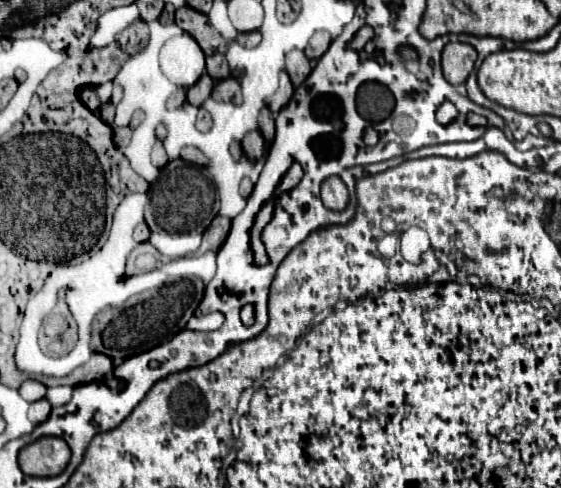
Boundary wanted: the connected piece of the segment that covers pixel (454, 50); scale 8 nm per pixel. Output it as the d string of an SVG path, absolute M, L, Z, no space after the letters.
M459 41L447 43L443 49L443 57L441 57L445 79L451 85L465 83L469 73L475 67L475 61L477 61L477 51L471 45L459 43Z

